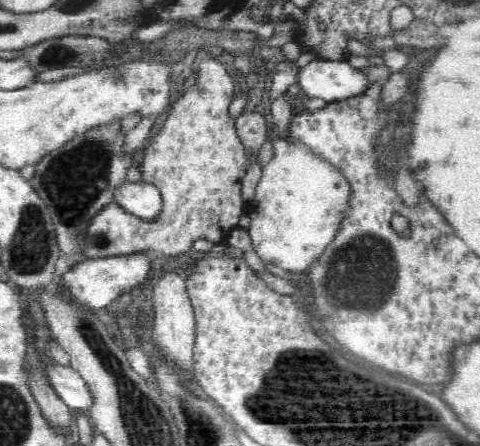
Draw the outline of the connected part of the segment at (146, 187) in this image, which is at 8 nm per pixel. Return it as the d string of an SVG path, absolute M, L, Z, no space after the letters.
M137 181L127 182L119 188L116 194L116 202L125 211L134 213L144 220L153 220L161 215L163 200L161 192L150 183Z

